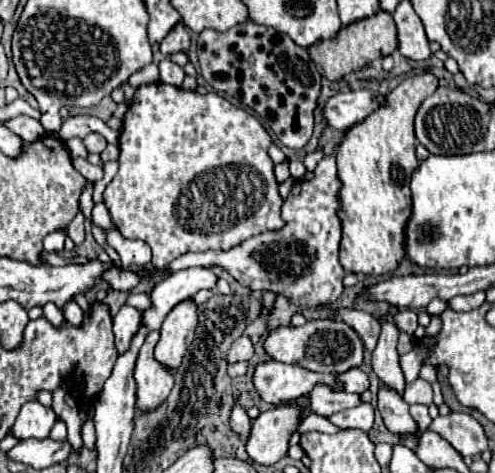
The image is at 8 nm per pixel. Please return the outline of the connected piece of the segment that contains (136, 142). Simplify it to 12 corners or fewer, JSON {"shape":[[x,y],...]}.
{"shape":[[135,91],[115,227],[165,267],[281,229],[271,137],[215,91]]}

